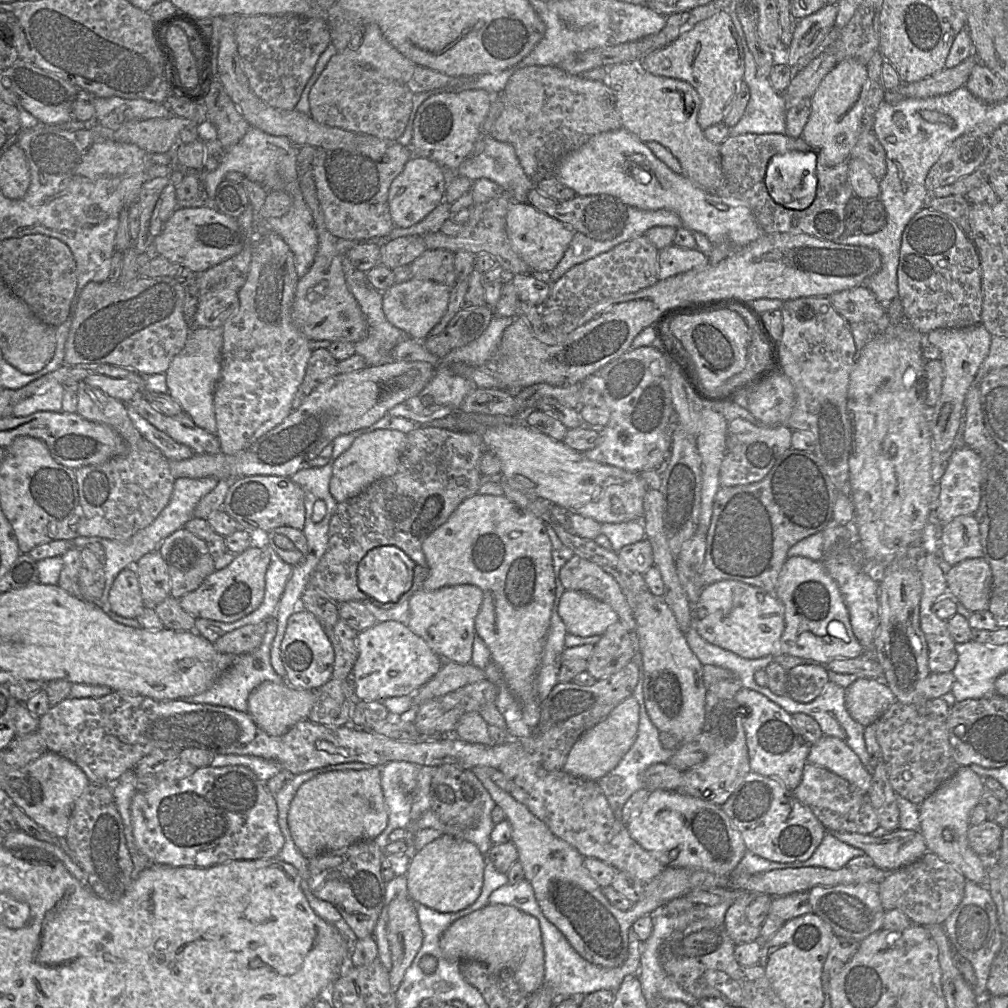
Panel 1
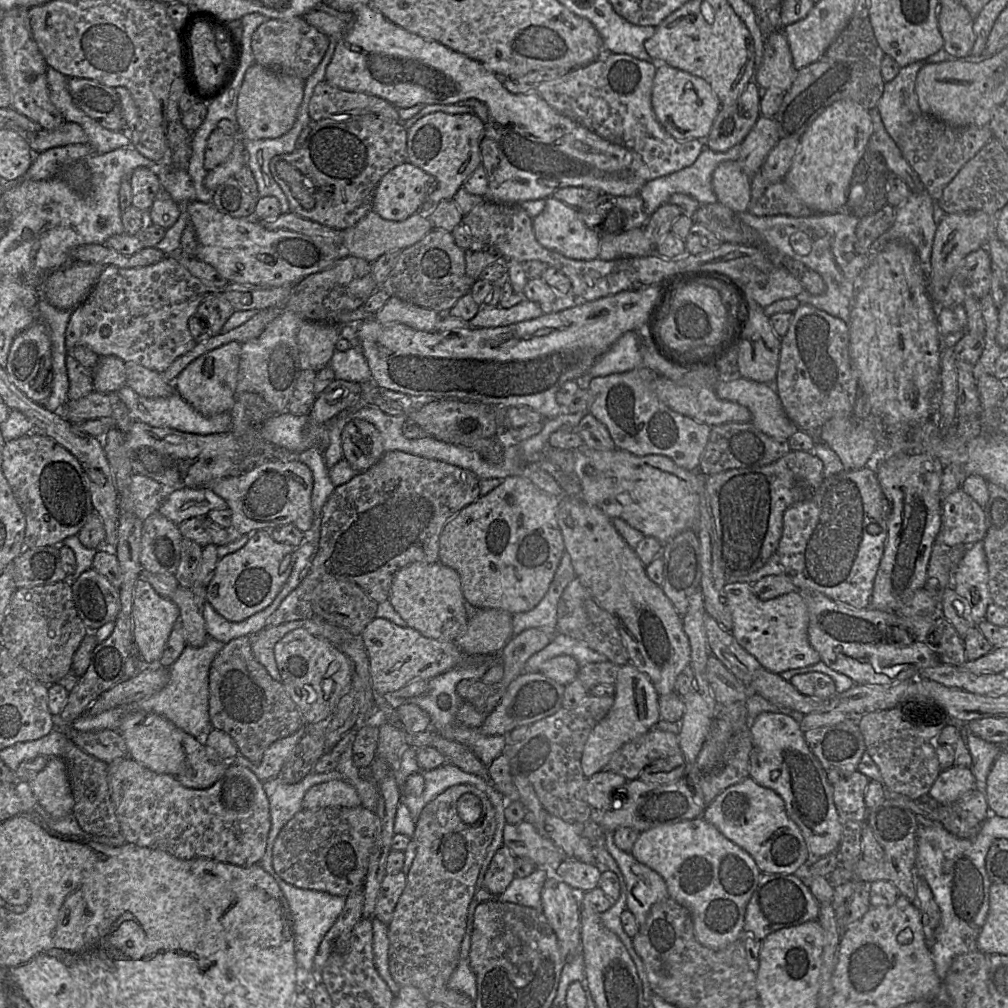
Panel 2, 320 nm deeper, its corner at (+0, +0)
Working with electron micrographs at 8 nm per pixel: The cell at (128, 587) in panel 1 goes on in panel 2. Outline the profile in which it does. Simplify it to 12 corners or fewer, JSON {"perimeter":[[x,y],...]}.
{"perimeter":[[139,577],[132,622],[135,649],[159,662],[179,614]]}

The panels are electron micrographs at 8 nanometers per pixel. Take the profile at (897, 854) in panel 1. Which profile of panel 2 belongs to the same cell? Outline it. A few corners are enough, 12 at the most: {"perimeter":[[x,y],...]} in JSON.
{"perimeter":[[751,721],[749,776],[783,799],[812,856],[837,851],[833,787],[799,722]]}

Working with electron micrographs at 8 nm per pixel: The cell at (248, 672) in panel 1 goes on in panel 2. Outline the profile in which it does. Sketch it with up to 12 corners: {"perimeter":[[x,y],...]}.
{"perimeter":[[293,620],[265,627],[251,637],[251,649],[269,675],[281,681],[274,647],[304,626]]}

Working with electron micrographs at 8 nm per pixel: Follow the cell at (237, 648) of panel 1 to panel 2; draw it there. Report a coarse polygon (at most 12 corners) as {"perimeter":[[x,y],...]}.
{"perimeter":[[251,637],[209,670],[209,719],[260,764],[305,722]]}

